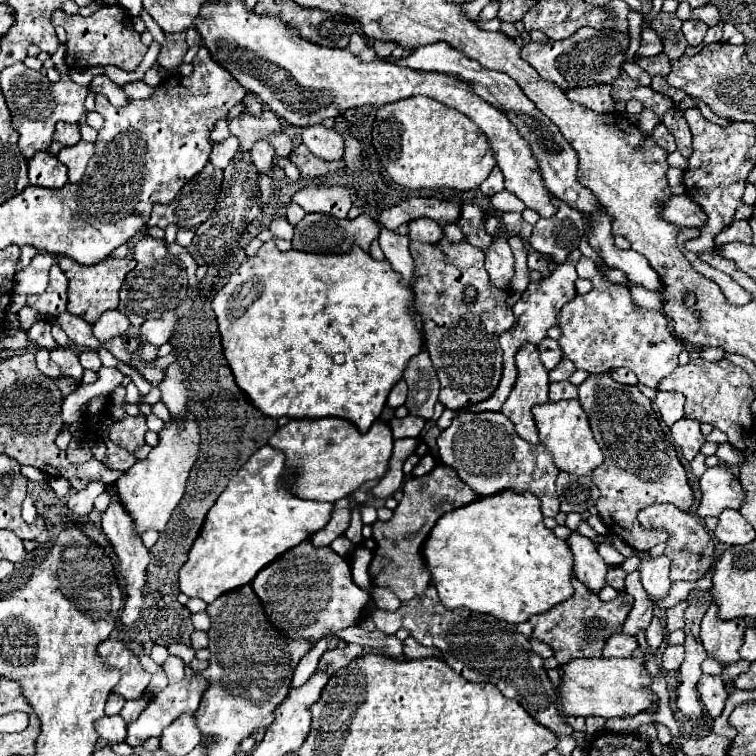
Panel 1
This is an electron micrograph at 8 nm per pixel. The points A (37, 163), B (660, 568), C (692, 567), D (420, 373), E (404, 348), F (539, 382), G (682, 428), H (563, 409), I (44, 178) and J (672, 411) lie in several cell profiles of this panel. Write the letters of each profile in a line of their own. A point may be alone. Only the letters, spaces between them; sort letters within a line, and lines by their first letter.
A I
B
C
D
E
F
G
H
J

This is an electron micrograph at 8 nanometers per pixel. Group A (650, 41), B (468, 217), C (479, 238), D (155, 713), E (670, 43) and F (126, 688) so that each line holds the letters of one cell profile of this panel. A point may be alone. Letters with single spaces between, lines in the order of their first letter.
A
B C
D
E
F

